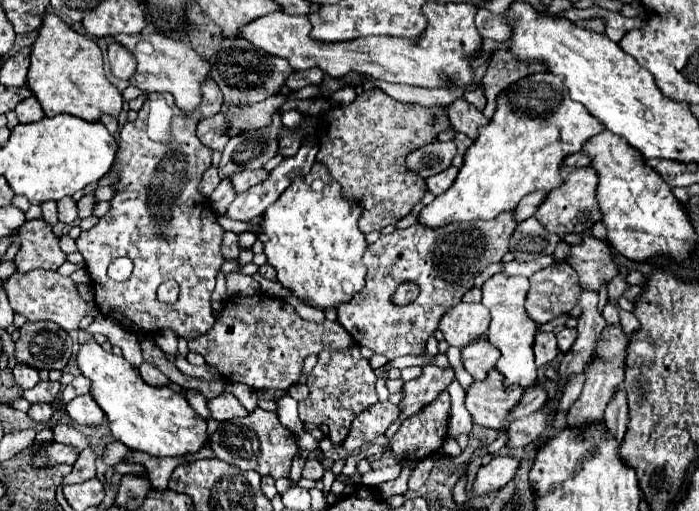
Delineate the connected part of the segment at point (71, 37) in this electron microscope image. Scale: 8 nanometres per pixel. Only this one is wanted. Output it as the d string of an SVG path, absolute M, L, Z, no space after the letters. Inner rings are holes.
M53 13L43 19L39 37L33 43L27 85L41 103L47 117L69 113L95 123L105 113L111 117L117 117L121 113L123 97L117 87L105 77L99 45L91 37L73 31Z

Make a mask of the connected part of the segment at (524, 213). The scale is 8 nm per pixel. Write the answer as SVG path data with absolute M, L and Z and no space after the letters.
M535 191L535 193L525 195L525 197L519 201L517 209L515 209L517 221L521 223L525 217L535 215L535 209L539 209L539 205L545 201L545 197L547 197L547 191Z

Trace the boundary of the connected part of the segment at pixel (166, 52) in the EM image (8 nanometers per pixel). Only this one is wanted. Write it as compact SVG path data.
M143 31L137 35L115 35L115 41L123 43L137 59L137 71L129 79L129 83L143 93L171 93L175 97L175 105L185 113L191 115L201 103L201 85L209 79L209 61L199 57L189 39L173 39L167 35L159 35L155 31Z

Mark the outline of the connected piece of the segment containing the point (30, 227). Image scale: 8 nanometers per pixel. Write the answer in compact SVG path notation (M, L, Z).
M43 219L23 223L21 233L15 237L15 241L21 243L21 249L15 257L15 265L19 271L57 271L67 261L67 255L59 249L59 239L53 235L51 225Z

